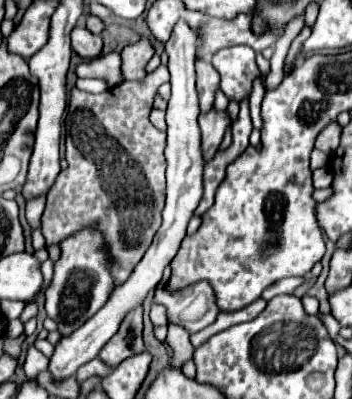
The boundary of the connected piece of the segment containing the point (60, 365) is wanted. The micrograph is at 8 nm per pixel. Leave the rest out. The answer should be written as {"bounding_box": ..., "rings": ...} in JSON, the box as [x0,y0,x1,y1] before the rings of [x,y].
{"bounding_box":[49,20,203,378],"rings":[[[179,20],[173,28],[173,34],[169,42],[165,44],[165,52],[169,54],[169,72],[171,72],[171,98],[167,106],[167,146],[165,146],[165,160],[167,160],[167,200],[163,208],[163,224],[157,230],[149,250],[141,258],[141,262],[135,266],[127,282],[119,284],[107,304],[91,316],[79,330],[75,330],[71,336],[63,338],[57,344],[55,354],[51,356],[49,370],[55,374],[55,378],[67,378],[73,376],[75,370],[93,360],[99,350],[109,342],[109,338],[119,330],[123,318],[143,304],[149,290],[153,290],[163,276],[163,270],[169,266],[171,258],[175,258],[181,240],[187,234],[187,224],[193,216],[193,212],[199,206],[199,200],[203,196],[203,150],[201,150],[201,130],[197,124],[199,116],[199,100],[195,90],[195,44],[197,34],[195,30],[185,22]]]}

